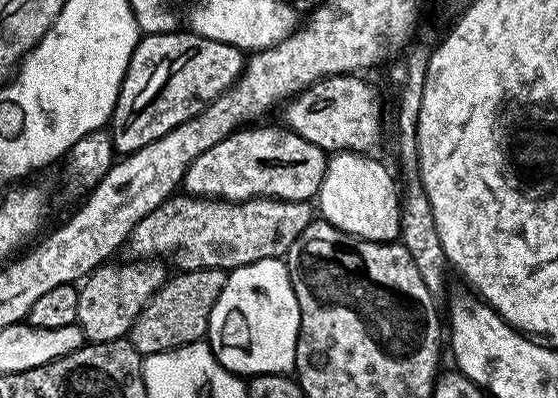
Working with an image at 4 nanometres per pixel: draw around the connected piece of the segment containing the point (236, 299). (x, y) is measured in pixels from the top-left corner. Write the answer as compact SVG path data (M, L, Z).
M283 258L257 260L253 264L245 264L228 273L225 288L221 288L221 296L217 296L217 304L213 304L206 336L215 359L226 370L240 376L287 374L294 371L298 339L299 305L297 296L293 292L293 284L289 280L287 263Z

